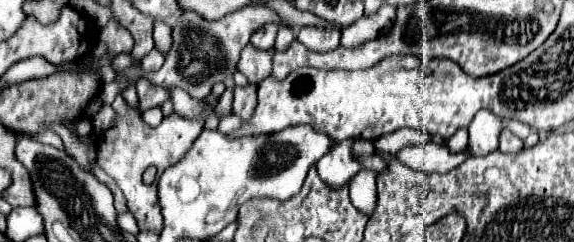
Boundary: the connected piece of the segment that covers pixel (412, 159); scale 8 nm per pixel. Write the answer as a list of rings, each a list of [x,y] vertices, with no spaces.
[[[419,143],[419,145],[407,145],[399,149],[397,159],[411,169],[425,171],[425,173],[447,173],[455,169],[459,163],[463,163],[469,157],[469,147],[465,147],[459,153],[449,151],[445,143]]]

